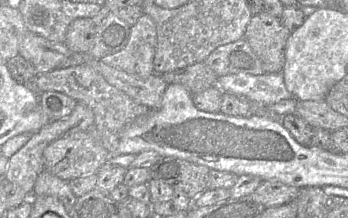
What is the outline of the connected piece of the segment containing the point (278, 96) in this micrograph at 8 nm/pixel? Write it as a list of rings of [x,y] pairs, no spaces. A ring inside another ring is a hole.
[[[282,71],[263,75],[245,73],[225,75],[218,78],[217,85],[223,92],[246,98],[267,111],[267,106],[293,98],[285,86]]]

